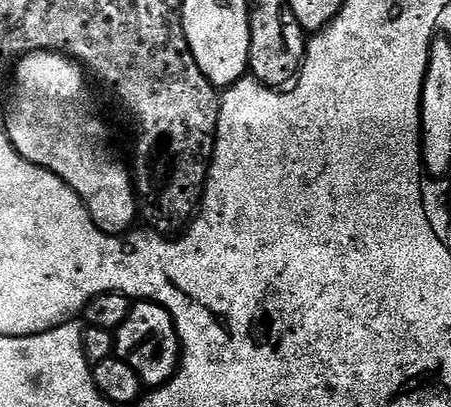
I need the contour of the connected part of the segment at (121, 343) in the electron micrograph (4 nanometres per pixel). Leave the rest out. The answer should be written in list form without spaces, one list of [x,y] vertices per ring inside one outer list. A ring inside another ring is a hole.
[[[149,300],[133,303],[128,310],[126,322],[118,326],[114,333],[115,359],[126,362],[134,374],[138,374],[145,389],[161,388],[171,380],[180,367],[180,339],[176,334],[176,322],[162,306],[151,304]]]

